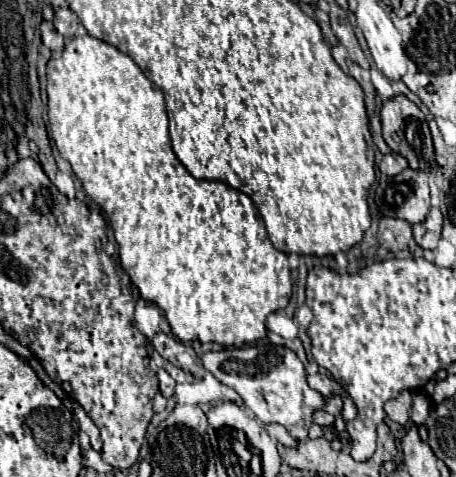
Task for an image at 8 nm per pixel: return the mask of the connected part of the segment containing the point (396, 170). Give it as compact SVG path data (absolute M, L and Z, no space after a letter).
M389 153L384 156L378 167L383 174L393 177L405 170L408 162L400 154Z

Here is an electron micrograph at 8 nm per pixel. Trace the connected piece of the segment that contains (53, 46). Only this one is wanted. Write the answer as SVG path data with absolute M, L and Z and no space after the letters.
M43 22L43 24L41 24L41 38L43 38L43 44L45 44L49 50L57 50L57 52L63 50L65 38L59 36L59 32L53 28L53 22Z

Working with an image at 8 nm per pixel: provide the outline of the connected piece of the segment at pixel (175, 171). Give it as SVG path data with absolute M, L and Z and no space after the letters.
M89 34L83 36L75 36L65 44L65 50L61 54L59 60L61 68L53 66L53 60L47 62L46 78L47 78L47 95L48 95L48 118L51 122L51 136L57 144L59 154L71 164L75 176L81 180L87 196L97 202L103 212L109 216L109 224L115 232L115 240L119 244L119 260L123 270L129 274L131 282L139 288L139 294L143 300L157 304L165 318L169 320L171 332L183 340L183 342L191 342L191 340L199 340L199 342L217 342L223 346L237 346L241 348L243 344L251 344L255 340L261 340L267 336L267 328L265 328L265 320L271 312L281 310L289 304L291 298L291 274L289 274L289 264L287 264L287 254L279 252L273 248L263 218L259 216L259 210L255 208L253 200L223 184L223 182L215 182L215 180L195 180L187 168L177 160L175 152L171 150L171 140L169 140L169 120L167 120L167 110L165 110L165 100L163 100L163 92L141 72L141 68L131 60L131 56L119 52L115 46L97 40Z

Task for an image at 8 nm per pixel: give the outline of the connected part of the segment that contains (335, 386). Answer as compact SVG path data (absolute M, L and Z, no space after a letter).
M313 374L313 376L307 376L307 382L309 382L309 386L311 388L315 388L317 392L321 392L321 394L345 394L345 390L339 386L339 382L337 380L333 380L333 378L329 378L329 376L325 376L325 374Z

